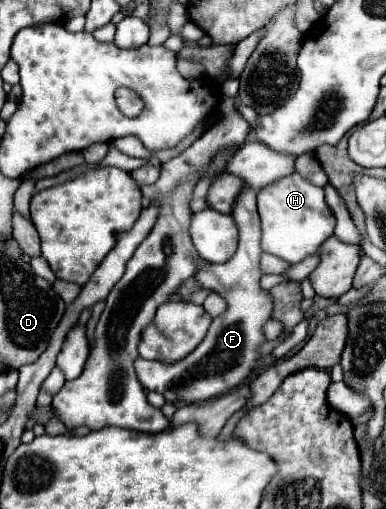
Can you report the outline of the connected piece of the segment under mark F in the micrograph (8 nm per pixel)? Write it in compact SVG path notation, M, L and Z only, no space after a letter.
M244 185L240 195L236 197L232 207L232 217L240 233L238 249L234 257L230 257L222 265L208 263L196 275L196 279L200 281L200 287L218 291L226 299L228 303L226 313L212 321L204 341L178 363L166 365L160 361L146 361L142 357L136 359L134 367L140 383L148 391L162 393L168 403L174 403L178 399L186 403L214 399L238 387L250 375L254 363L260 359L260 355L256 353L256 347L264 341L262 325L270 319L272 303L270 303L270 295L258 283L262 275L258 267L260 253L262 253L260 251L260 219L256 213L256 191L250 185Z

